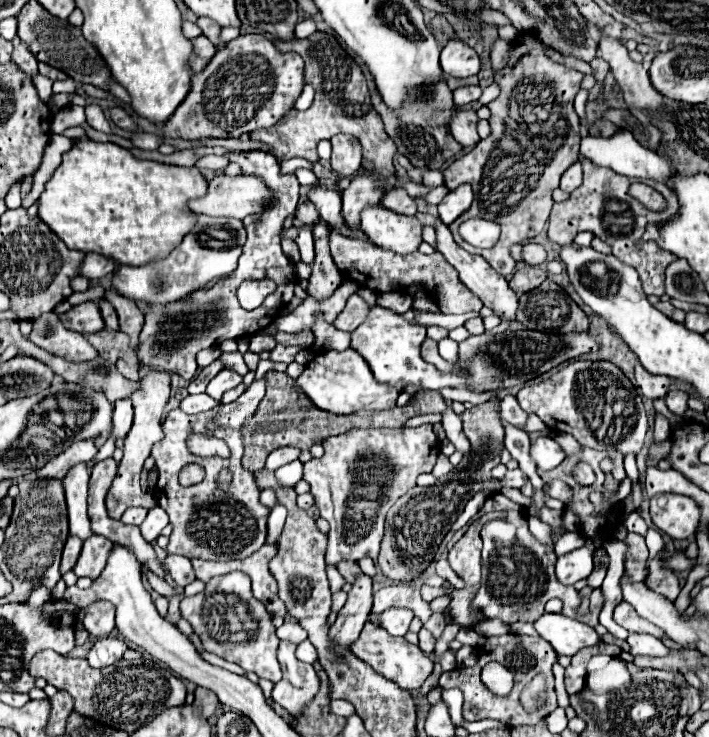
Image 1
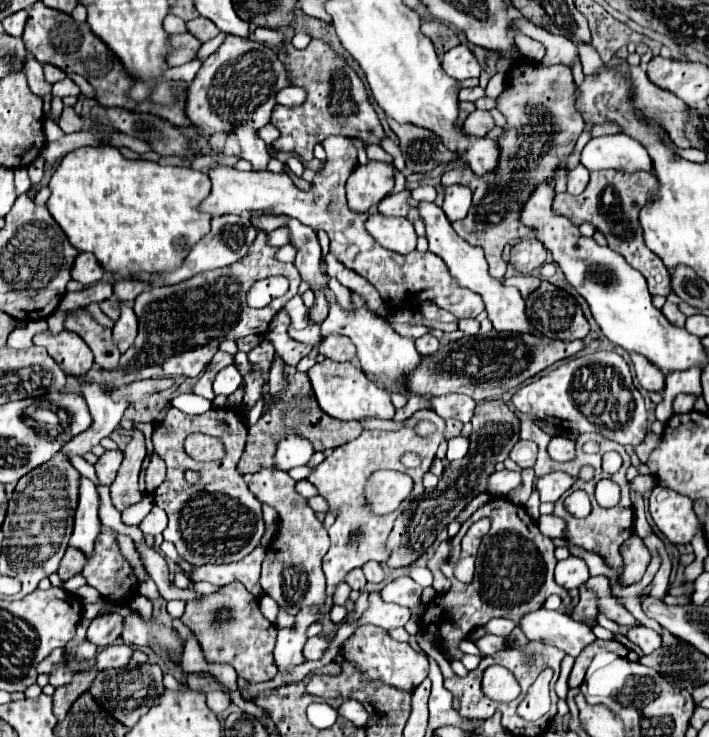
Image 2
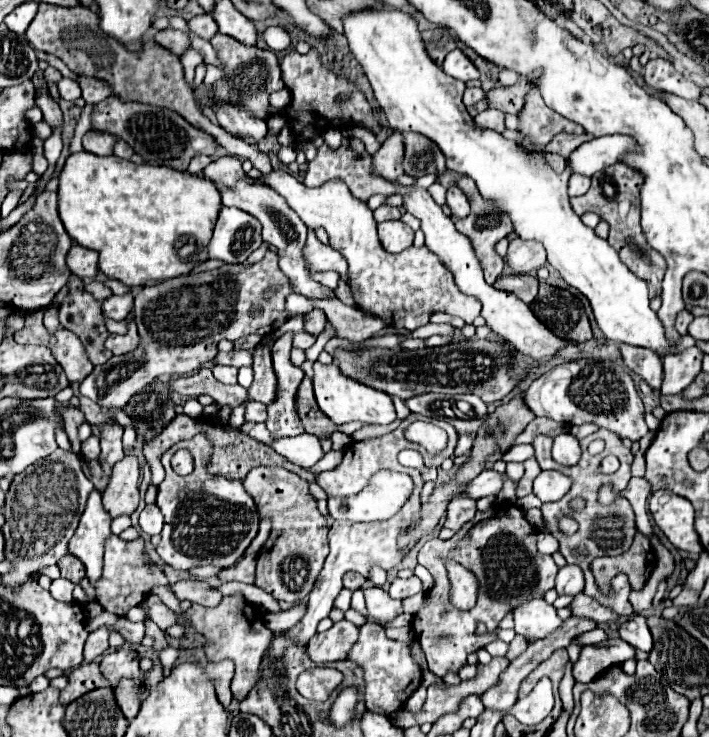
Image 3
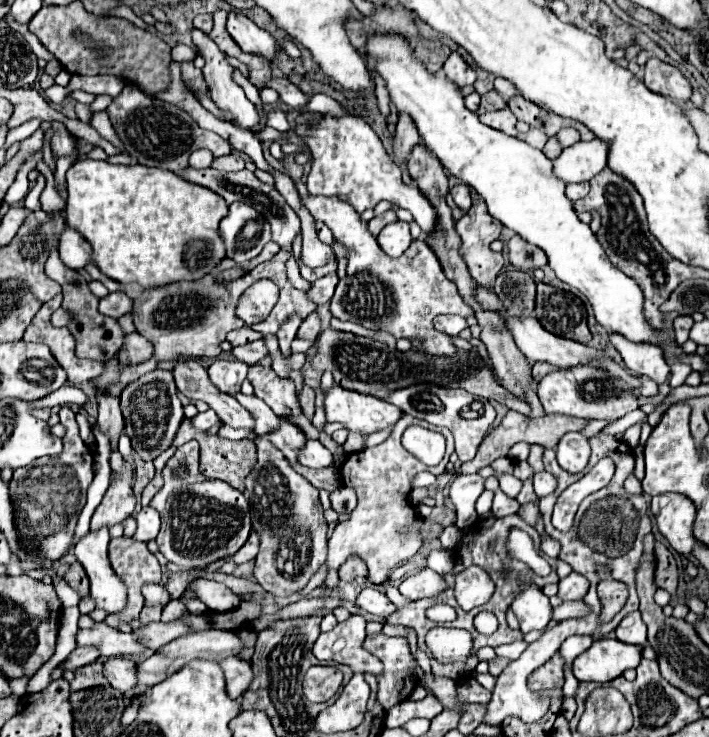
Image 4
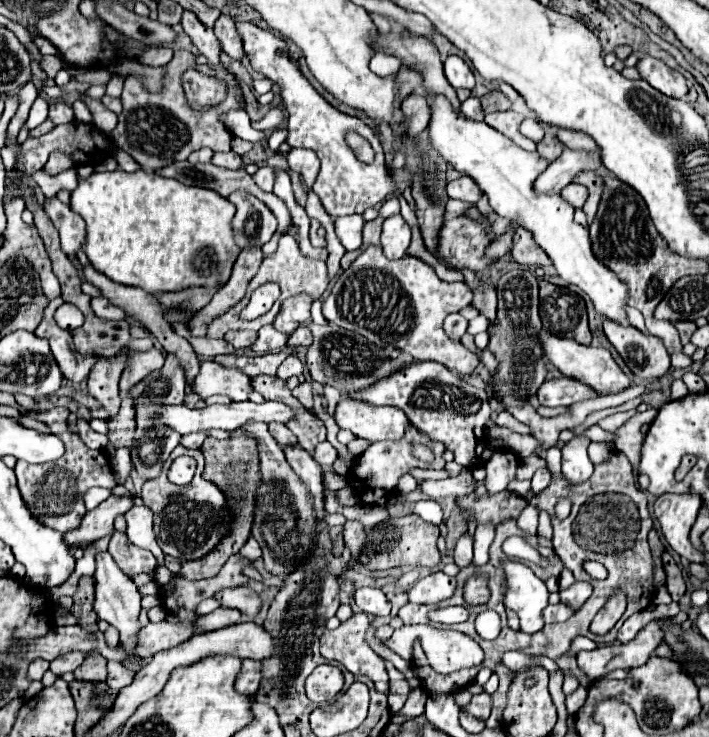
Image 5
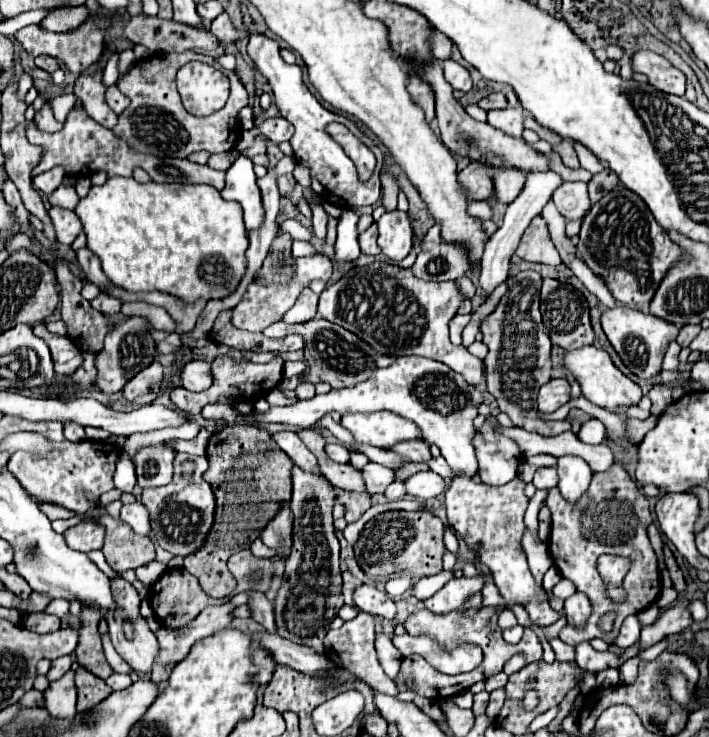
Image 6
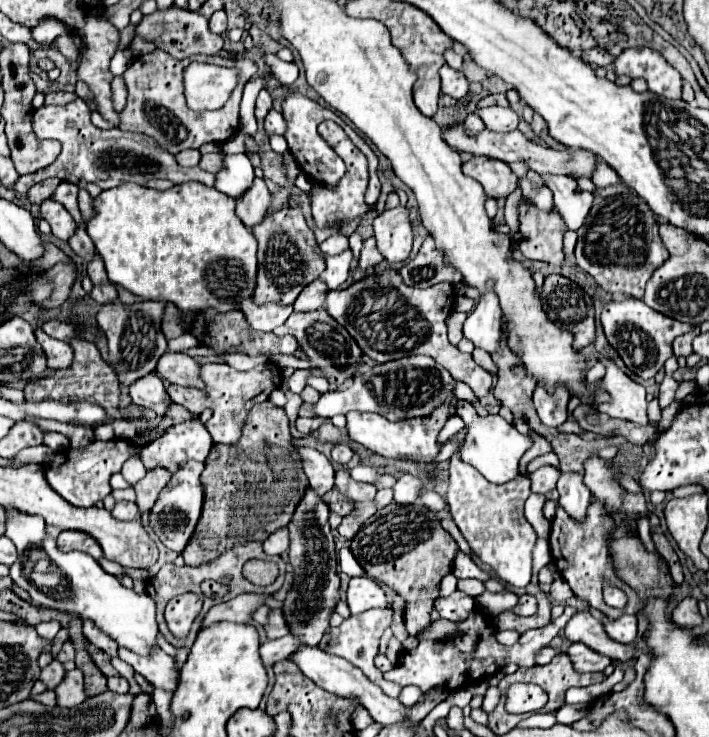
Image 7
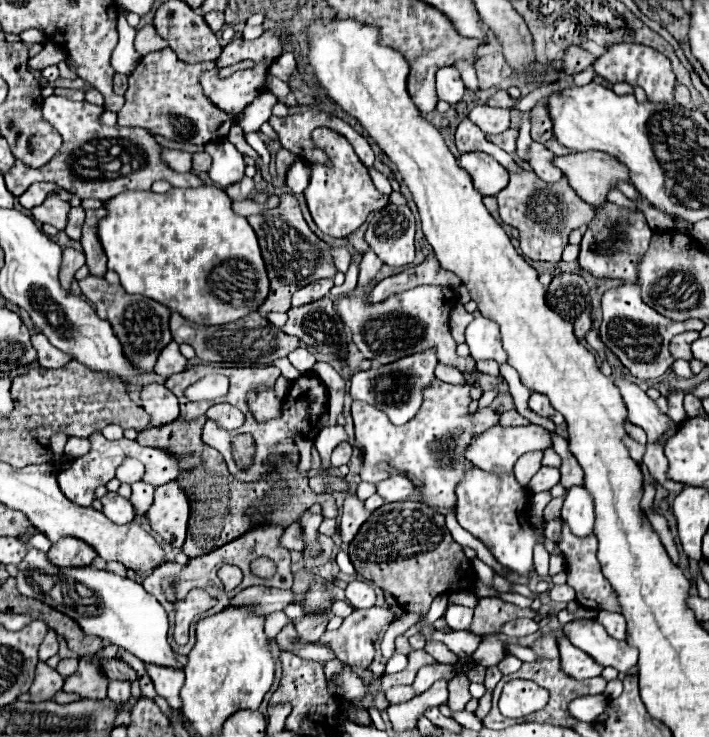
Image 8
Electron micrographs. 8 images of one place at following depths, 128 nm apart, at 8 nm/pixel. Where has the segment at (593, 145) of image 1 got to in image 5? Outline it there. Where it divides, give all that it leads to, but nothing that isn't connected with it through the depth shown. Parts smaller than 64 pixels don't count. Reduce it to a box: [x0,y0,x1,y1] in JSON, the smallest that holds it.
[534,148,600,194]

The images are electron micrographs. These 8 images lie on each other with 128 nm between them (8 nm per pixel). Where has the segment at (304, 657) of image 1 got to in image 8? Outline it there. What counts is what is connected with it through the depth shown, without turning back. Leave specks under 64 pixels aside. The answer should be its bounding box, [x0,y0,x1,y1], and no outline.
[320,606,416,704]

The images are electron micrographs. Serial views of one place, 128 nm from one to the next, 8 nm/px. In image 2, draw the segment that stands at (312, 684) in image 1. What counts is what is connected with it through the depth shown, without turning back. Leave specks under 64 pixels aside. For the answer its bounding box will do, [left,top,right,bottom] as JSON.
[274,610,322,672]

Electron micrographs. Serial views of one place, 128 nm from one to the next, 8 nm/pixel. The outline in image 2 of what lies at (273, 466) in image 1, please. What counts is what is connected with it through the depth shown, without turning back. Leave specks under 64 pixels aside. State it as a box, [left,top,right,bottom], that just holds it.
[274,434,316,470]

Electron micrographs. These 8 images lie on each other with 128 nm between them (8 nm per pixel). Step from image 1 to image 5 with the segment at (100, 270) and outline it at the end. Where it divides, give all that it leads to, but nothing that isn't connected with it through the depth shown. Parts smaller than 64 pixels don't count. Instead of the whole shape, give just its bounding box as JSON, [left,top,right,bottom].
[44,198,86,256]

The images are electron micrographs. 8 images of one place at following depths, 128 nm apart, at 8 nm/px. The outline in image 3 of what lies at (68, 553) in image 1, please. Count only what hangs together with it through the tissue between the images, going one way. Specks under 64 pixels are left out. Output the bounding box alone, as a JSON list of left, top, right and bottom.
[58,554,84,584]

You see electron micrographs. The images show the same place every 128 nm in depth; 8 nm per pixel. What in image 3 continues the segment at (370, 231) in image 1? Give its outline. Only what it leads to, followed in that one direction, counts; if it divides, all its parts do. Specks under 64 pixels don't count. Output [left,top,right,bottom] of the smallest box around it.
[378,220,414,254]

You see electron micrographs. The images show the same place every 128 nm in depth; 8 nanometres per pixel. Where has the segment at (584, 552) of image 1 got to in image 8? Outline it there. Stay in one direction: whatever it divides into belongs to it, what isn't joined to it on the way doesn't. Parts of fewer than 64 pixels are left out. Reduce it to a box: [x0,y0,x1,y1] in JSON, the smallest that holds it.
[564,620,638,674]

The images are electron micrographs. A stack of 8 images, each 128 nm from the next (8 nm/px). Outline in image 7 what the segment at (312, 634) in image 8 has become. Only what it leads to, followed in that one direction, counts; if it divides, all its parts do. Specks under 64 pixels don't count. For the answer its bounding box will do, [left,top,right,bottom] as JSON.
[260,634,304,668]

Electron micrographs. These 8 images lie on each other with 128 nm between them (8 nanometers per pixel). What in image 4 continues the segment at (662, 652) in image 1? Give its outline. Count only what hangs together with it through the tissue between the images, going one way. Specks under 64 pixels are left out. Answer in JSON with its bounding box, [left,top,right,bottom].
[616,612,646,644]

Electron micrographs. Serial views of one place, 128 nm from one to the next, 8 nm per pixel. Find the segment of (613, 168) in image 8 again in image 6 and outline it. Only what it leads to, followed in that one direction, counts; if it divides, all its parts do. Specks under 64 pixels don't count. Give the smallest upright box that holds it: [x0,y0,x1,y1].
[420,60,550,172]

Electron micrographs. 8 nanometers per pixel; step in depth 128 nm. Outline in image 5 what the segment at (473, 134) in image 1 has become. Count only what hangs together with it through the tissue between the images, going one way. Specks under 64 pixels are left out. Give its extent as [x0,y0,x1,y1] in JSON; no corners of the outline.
[484,110,536,152]

